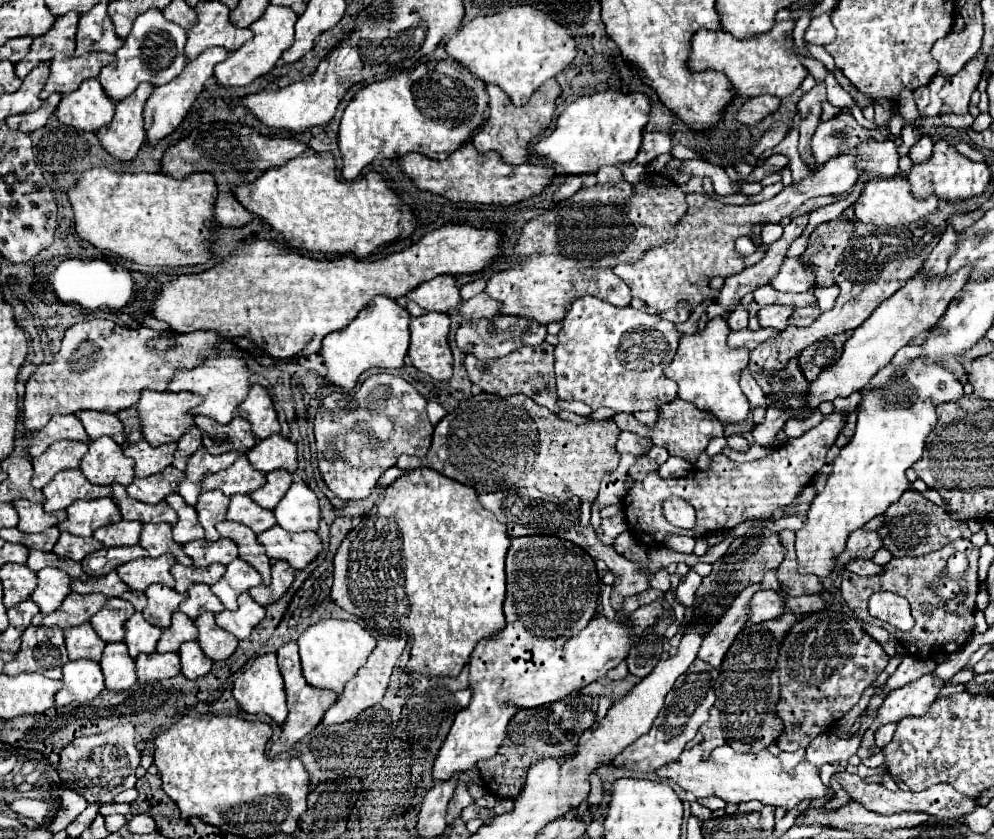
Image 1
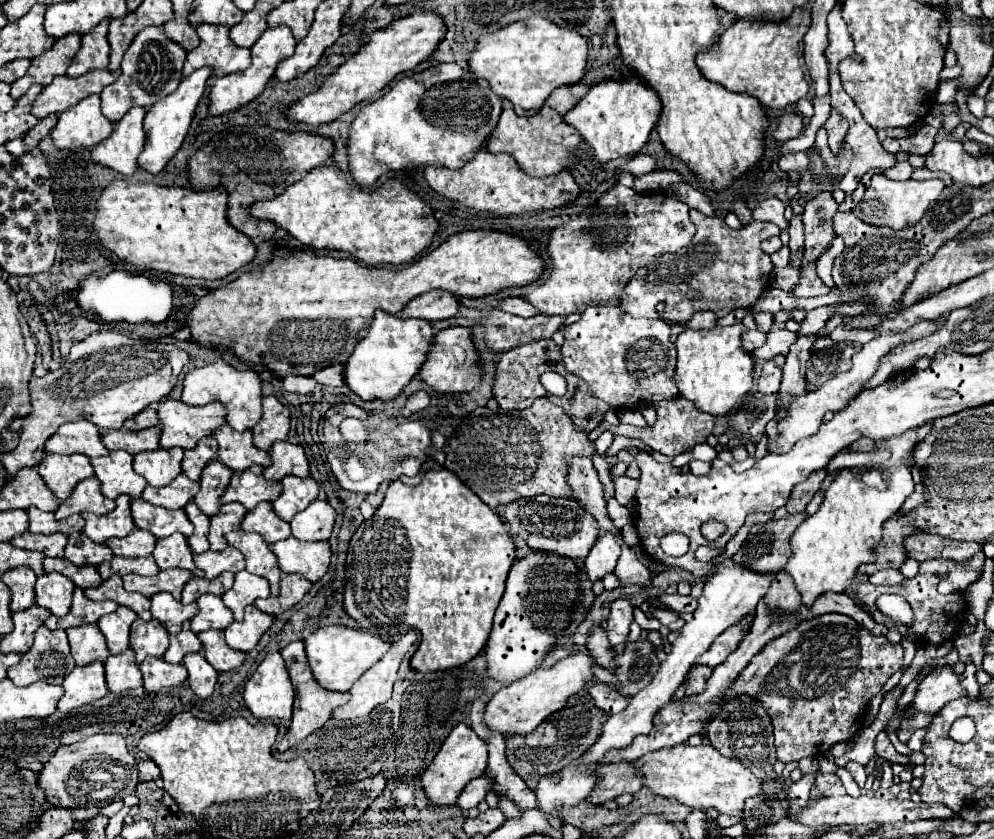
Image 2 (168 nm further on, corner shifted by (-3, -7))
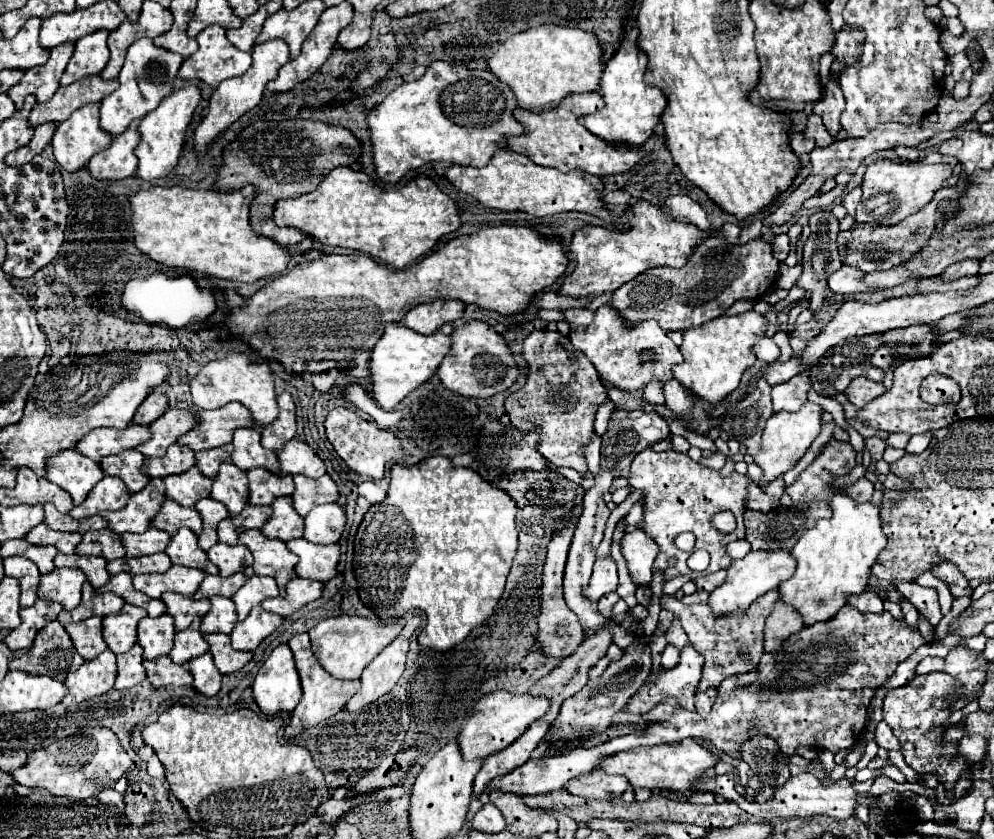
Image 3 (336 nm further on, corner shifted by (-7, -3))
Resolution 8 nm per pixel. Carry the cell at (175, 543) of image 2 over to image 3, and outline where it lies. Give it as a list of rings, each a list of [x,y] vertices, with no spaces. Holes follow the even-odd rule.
[[[179,529],[177,535],[171,537],[171,543],[165,549],[165,553],[169,555],[171,563],[175,563],[175,565],[195,567],[195,569],[201,569],[205,573],[219,575],[217,567],[209,561],[207,553],[203,549],[199,549],[197,535],[193,531],[189,531],[189,529]]]

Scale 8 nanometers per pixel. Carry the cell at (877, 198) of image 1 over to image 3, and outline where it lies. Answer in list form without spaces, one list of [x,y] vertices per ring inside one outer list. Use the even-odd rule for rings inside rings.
[[[877,159],[865,171],[861,183],[861,203],[857,205],[857,223],[873,223],[881,227],[891,227],[903,221],[907,215],[921,211],[941,187],[941,183],[951,177],[951,167],[943,163],[935,165],[911,165],[911,163],[895,163],[891,159]]]

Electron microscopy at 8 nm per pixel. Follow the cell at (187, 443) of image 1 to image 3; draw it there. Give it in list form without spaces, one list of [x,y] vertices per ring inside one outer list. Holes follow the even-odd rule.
[[[221,445],[221,447],[215,447],[215,449],[207,449],[207,451],[195,451],[195,457],[197,457],[197,467],[201,469],[201,473],[209,479],[215,479],[217,477],[217,471],[219,471],[219,465],[229,461],[229,455],[233,453],[233,445]]]

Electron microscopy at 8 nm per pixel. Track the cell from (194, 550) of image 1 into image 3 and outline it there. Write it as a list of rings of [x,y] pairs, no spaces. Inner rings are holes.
[[[217,543],[213,549],[207,551],[213,565],[219,567],[221,577],[229,577],[233,573],[243,573],[251,577],[249,567],[253,565],[253,555],[245,545],[225,545]]]

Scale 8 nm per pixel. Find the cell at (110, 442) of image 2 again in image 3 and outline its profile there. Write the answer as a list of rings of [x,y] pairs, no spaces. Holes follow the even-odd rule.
[[[167,409],[155,423],[151,423],[153,437],[137,449],[145,457],[163,457],[167,447],[199,423],[195,409]]]

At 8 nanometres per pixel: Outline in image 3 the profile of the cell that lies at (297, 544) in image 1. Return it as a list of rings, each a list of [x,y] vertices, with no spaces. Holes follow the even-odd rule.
[[[301,537],[287,541],[287,547],[299,557],[299,563],[295,567],[295,573],[299,577],[325,583],[337,575],[337,563],[341,555],[339,545],[315,545]]]

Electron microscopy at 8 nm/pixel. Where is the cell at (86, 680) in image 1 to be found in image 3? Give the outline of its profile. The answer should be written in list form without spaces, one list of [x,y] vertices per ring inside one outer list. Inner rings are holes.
[[[105,649],[101,655],[97,655],[91,661],[85,661],[79,671],[71,673],[65,681],[69,695],[61,701],[65,707],[73,703],[87,701],[91,697],[103,695],[113,689],[117,677],[117,665],[115,665],[115,653],[111,649]]]

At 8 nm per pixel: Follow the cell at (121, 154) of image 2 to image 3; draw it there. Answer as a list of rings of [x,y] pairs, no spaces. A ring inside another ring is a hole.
[[[127,129],[125,133],[113,139],[111,147],[97,153],[89,161],[89,173],[95,179],[105,179],[105,181],[121,181],[135,175],[137,157],[133,151],[137,143],[139,143],[137,129]]]

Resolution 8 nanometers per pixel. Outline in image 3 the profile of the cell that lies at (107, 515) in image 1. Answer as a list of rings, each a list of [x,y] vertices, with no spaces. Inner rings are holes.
[[[151,479],[149,485],[133,493],[127,507],[113,513],[103,513],[101,517],[109,521],[109,529],[115,533],[143,533],[151,527],[153,515],[161,509],[165,501],[165,485],[163,479]]]

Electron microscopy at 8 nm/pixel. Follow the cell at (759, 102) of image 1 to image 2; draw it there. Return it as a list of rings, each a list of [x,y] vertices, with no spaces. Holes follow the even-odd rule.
[[[785,113],[777,121],[777,129],[773,131],[773,137],[779,141],[787,141],[793,137],[799,137],[803,131],[803,119],[797,113]]]

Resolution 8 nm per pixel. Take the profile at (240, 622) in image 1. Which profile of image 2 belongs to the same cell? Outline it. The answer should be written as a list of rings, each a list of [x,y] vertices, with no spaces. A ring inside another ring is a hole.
[[[255,605],[245,607],[245,619],[243,621],[233,621],[225,629],[225,641],[231,649],[237,651],[251,651],[261,635],[271,627],[273,617],[267,613],[261,613]]]

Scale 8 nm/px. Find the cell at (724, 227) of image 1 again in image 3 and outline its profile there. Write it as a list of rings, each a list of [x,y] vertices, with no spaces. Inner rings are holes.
[[[711,235],[685,267],[655,267],[621,285],[611,297],[611,307],[633,323],[653,319],[663,331],[685,331],[725,315],[739,299],[757,299],[765,295],[775,283],[777,271],[779,261],[773,257],[771,245],[763,239],[749,241],[747,245],[729,245],[721,235]]]

